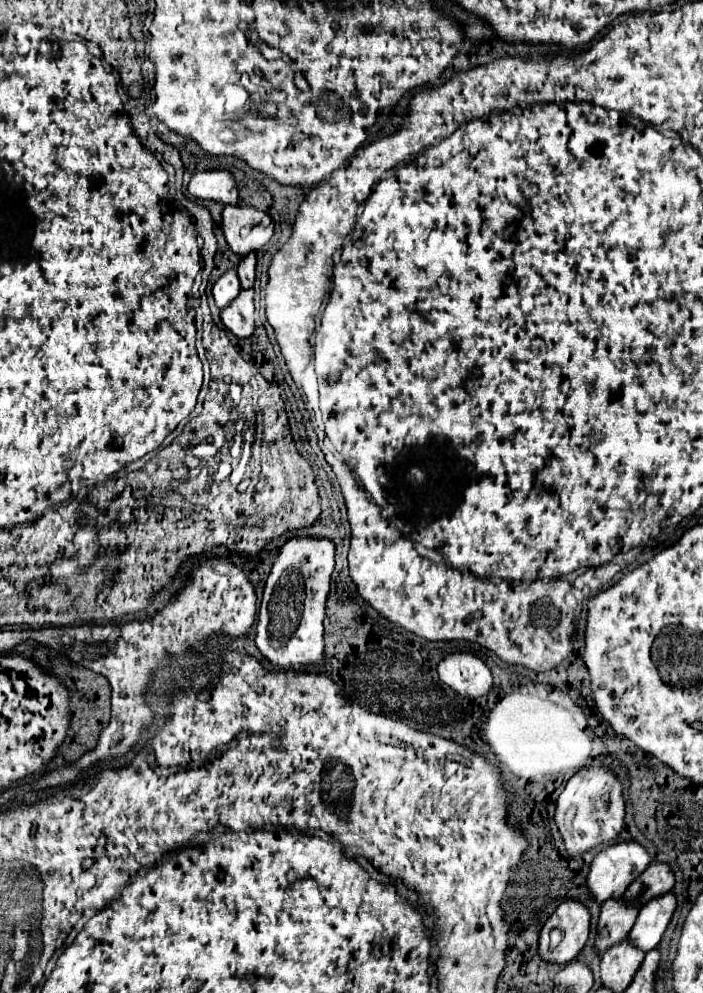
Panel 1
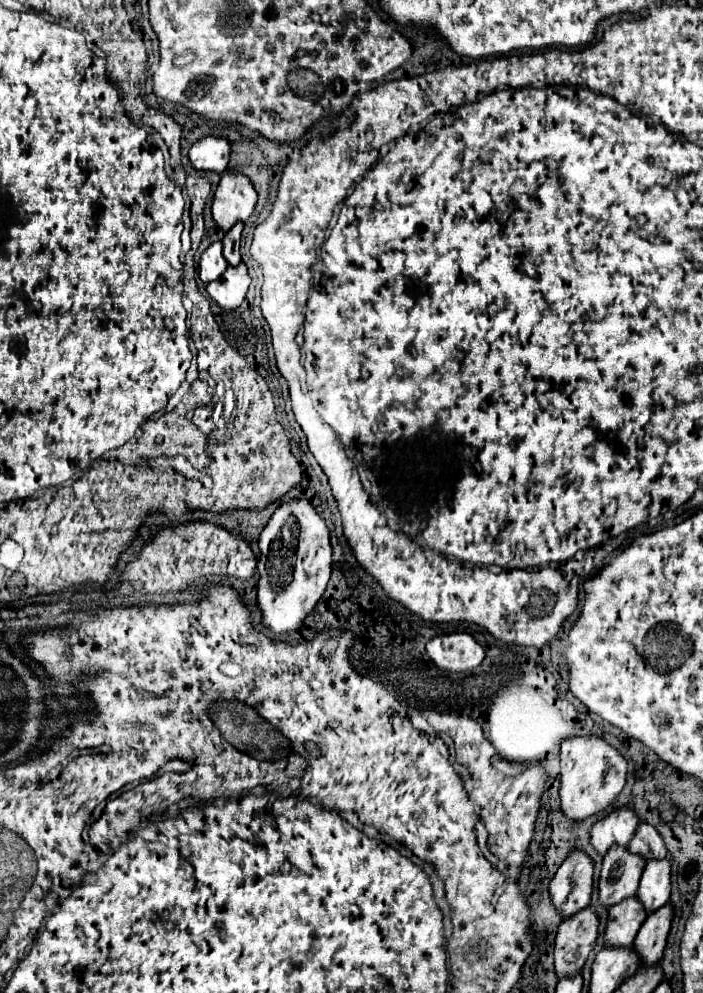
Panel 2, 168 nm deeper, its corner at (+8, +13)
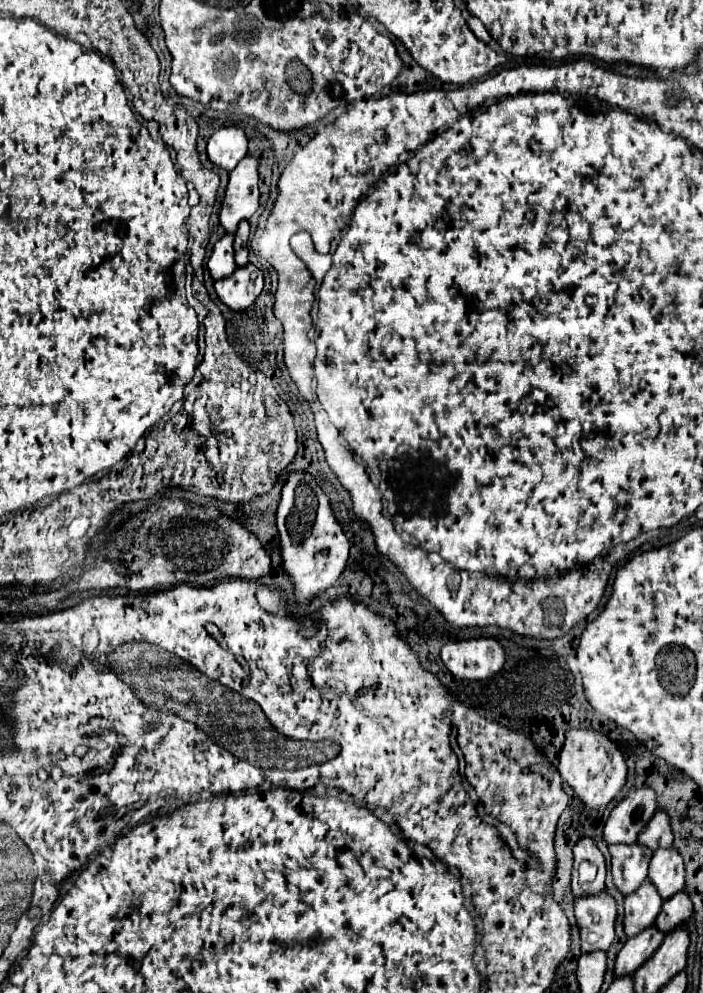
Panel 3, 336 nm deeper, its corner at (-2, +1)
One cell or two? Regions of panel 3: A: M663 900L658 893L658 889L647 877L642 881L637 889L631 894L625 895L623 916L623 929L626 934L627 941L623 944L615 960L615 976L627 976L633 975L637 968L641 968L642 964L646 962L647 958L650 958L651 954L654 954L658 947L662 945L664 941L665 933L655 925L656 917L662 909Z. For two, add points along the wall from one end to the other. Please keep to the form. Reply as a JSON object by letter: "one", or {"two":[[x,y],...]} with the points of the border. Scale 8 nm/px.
{"A":{"two":[[654,925],[650,924],[627,938]]}}

